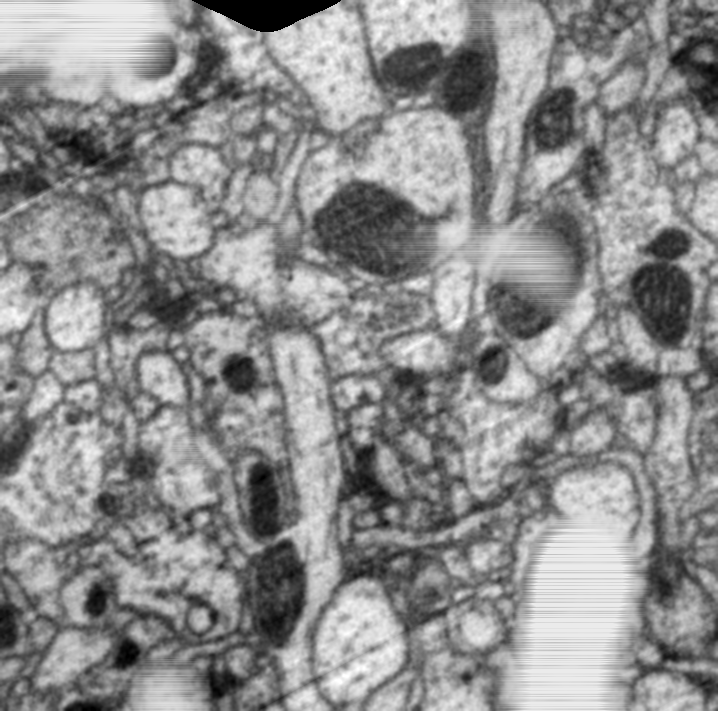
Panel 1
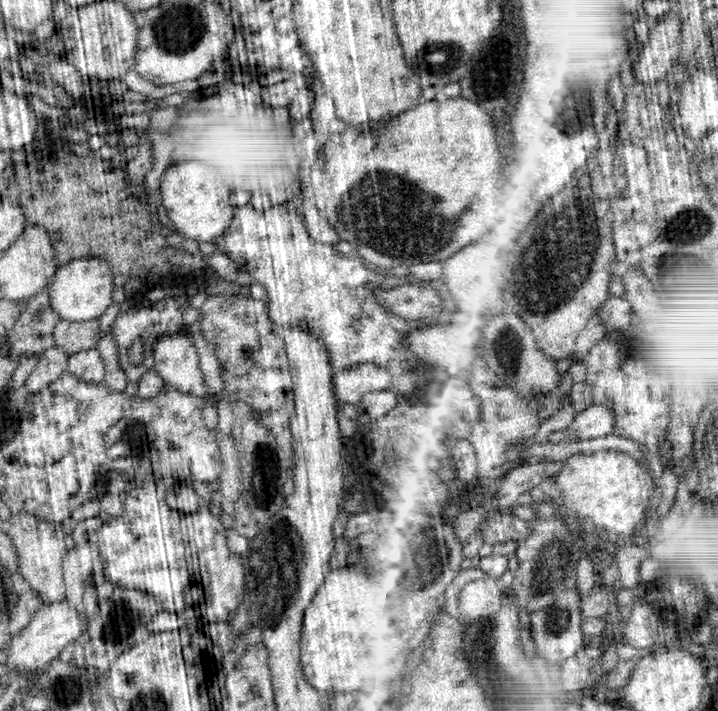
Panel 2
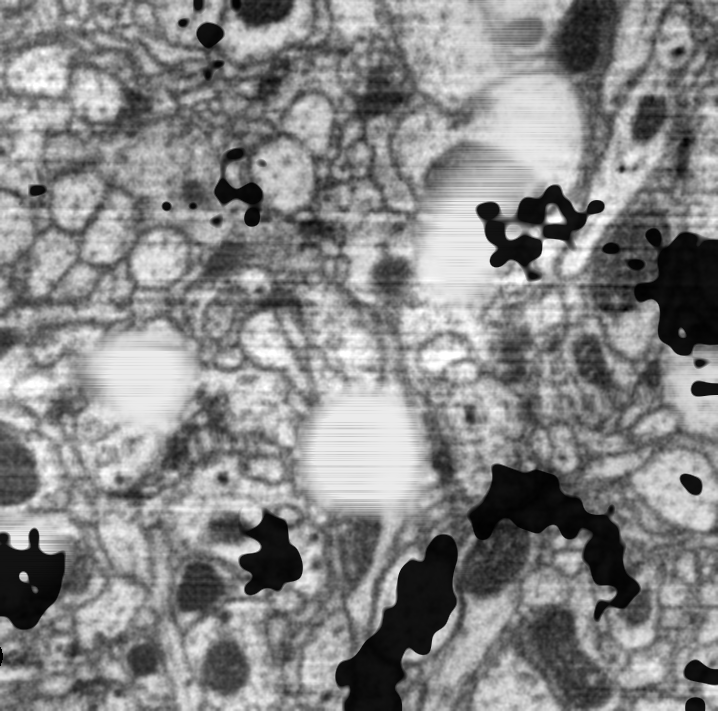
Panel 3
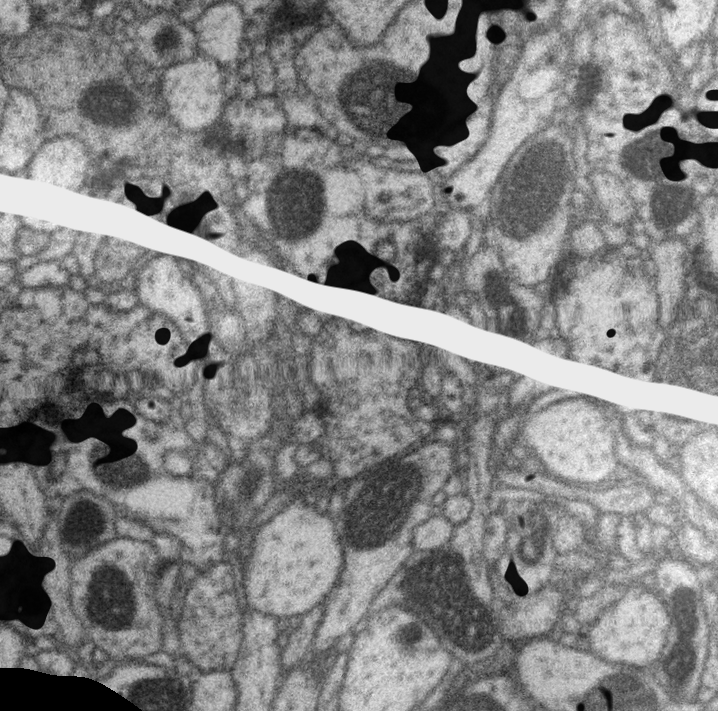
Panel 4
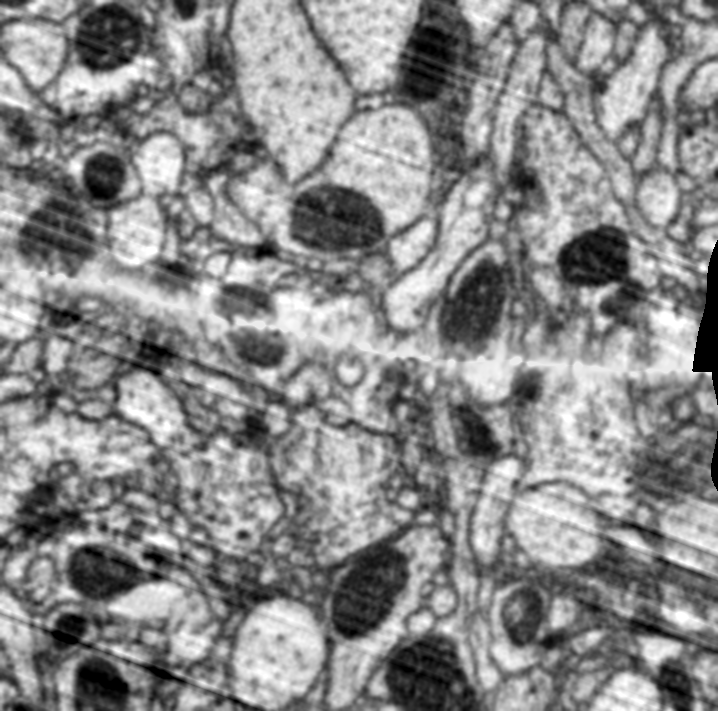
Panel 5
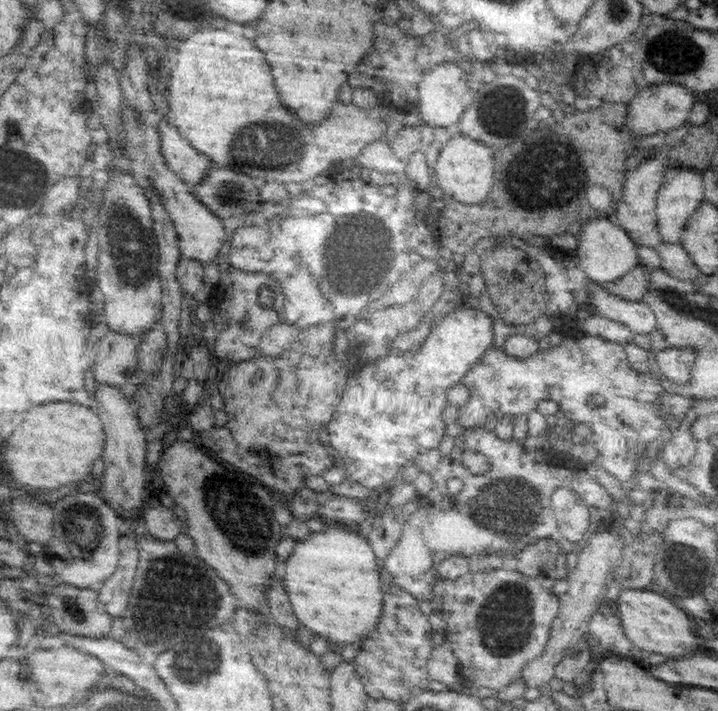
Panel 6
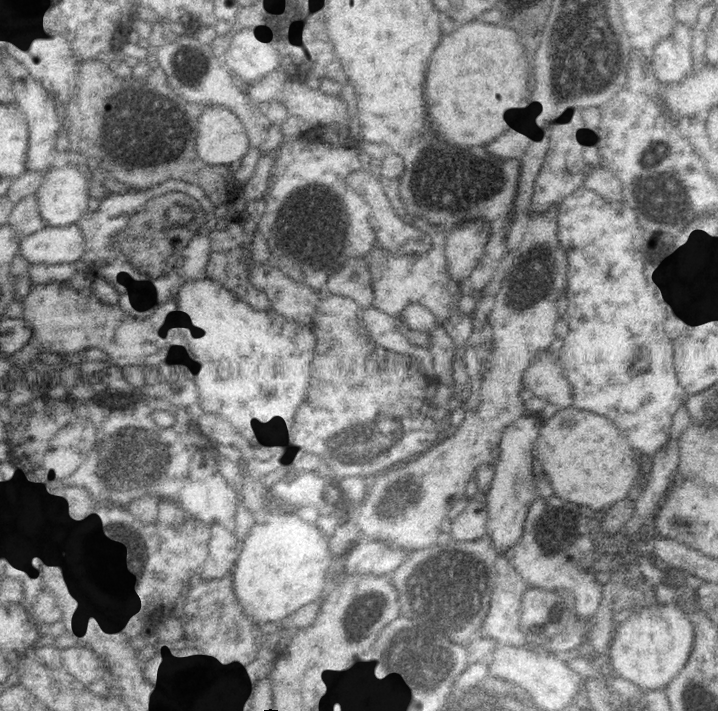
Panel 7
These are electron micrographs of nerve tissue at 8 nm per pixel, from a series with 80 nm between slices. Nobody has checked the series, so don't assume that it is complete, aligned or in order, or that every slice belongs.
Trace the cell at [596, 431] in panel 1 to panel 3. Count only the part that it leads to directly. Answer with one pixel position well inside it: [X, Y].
[664, 422]

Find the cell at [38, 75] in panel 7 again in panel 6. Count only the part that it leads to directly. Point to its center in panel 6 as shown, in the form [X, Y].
[661, 106]

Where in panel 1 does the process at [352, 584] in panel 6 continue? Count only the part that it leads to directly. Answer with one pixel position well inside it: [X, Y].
[361, 643]

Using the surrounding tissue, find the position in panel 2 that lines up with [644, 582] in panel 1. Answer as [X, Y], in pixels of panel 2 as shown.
[646, 563]

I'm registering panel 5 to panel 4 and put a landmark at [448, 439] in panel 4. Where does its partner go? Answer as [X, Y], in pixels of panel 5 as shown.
[430, 528]

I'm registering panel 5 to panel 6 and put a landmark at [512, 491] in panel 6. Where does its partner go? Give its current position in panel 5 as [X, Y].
[95, 558]

